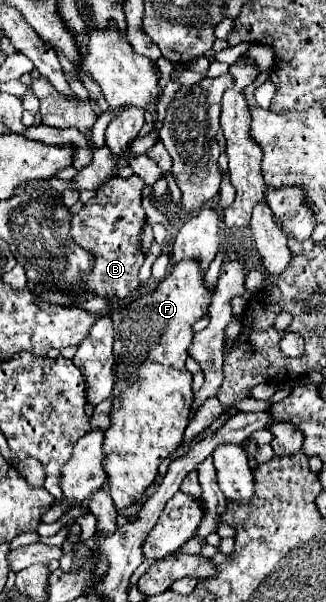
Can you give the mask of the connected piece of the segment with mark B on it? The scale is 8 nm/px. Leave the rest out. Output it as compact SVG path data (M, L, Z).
M131 176L129 180L111 178L95 196L83 206L79 214L73 216L71 238L87 252L93 254L95 266L83 276L83 282L89 292L105 298L127 298L137 296L139 268L145 260L141 248L141 230L145 226L145 210L141 206L143 180Z

